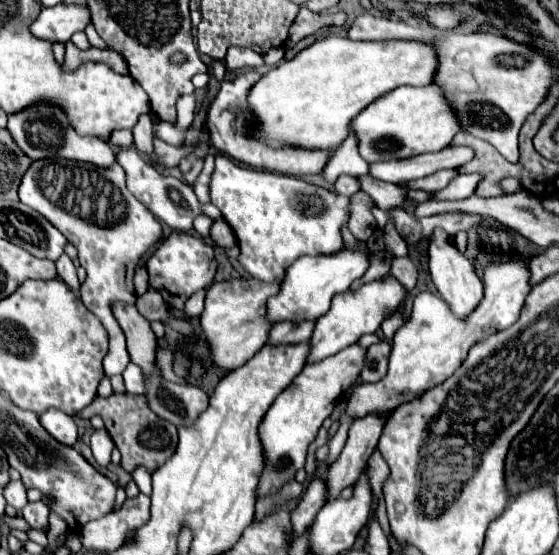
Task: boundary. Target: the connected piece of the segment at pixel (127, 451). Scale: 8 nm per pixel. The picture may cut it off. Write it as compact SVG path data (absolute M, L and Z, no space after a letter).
M129 392L123 394L111 394L109 398L97 396L89 408L79 412L81 418L91 418L93 414L99 414L105 422L105 428L109 436L113 438L115 446L121 452L121 466L127 472L133 472L137 466L145 466L149 472L155 472L161 464L165 464L177 448L177 428L169 422L159 418L155 412L151 412L145 396L135 396Z

